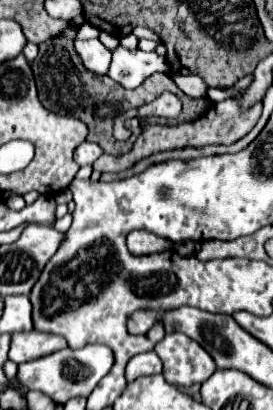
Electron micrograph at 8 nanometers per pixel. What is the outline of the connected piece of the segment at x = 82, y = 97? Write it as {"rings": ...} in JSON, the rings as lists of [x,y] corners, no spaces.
{"rings":[[[68,25],[64,29],[64,33],[44,41],[38,45],[38,57],[30,63],[32,71],[34,71],[34,79],[36,79],[36,87],[38,87],[38,97],[42,101],[42,105],[46,109],[50,109],[52,113],[58,113],[58,115],[72,115],[72,117],[78,117],[80,121],[84,121],[90,129],[88,133],[88,141],[94,141],[94,143],[100,143],[100,147],[104,149],[104,153],[110,153],[110,155],[122,155],[130,149],[130,141],[116,141],[114,135],[112,135],[112,123],[114,123],[114,117],[122,111],[128,111],[130,107],[136,107],[140,105],[142,99],[152,101],[156,99],[158,95],[162,95],[162,91],[172,91],[174,95],[180,97],[182,101],[182,113],[180,117],[176,119],[176,123],[180,121],[194,121],[196,117],[200,117],[208,105],[210,105],[210,99],[202,97],[202,99],[192,99],[188,95],[184,95],[178,85],[170,79],[170,75],[166,73],[156,73],[152,77],[148,77],[148,81],[144,81],[144,85],[140,85],[140,89],[122,89],[120,85],[116,85],[114,81],[110,81],[108,77],[102,77],[102,75],[96,75],[92,71],[88,71],[78,53],[74,51],[74,39],[76,39],[76,33],[78,33],[78,27],[76,25]]]}

